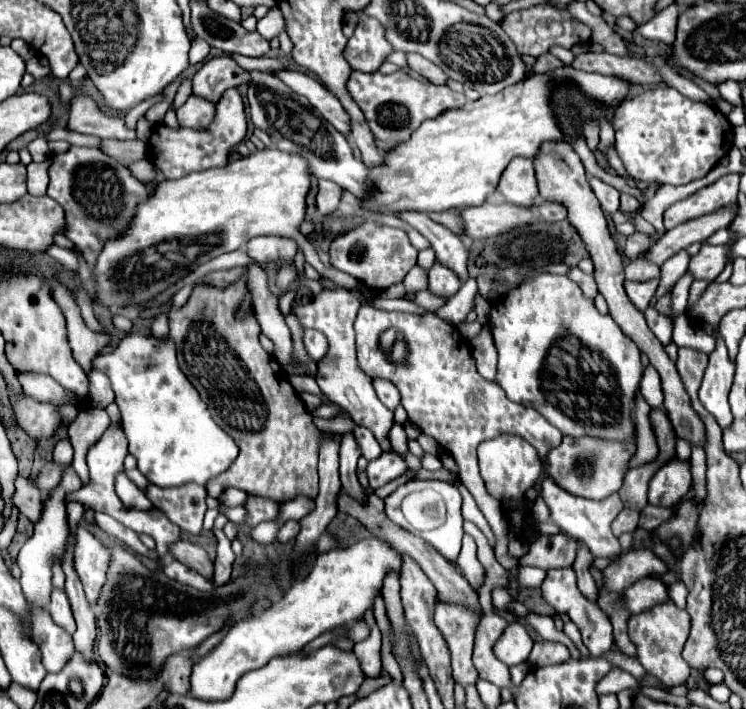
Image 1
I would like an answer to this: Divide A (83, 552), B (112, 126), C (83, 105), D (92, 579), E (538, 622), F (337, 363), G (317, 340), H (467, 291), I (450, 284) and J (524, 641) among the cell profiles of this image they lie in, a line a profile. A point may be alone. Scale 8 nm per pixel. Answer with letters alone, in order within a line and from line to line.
A D
B C
E
F
G
H
I
J

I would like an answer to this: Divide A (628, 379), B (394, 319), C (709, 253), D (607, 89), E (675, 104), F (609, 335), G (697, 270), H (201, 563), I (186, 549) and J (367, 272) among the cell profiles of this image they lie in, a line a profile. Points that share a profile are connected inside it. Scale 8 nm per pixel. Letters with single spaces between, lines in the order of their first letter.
A F
B
C G
D
E
H I
J

